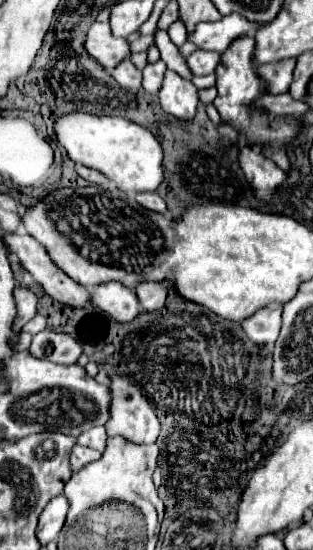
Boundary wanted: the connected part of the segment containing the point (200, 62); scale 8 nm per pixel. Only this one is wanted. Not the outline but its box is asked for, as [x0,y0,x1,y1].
[186,49,220,75]

